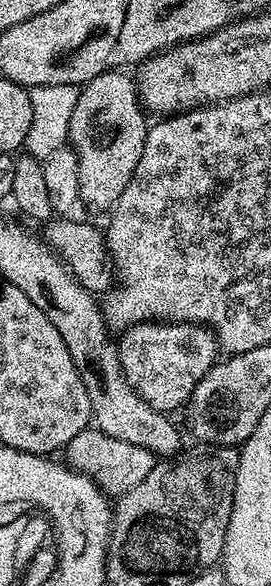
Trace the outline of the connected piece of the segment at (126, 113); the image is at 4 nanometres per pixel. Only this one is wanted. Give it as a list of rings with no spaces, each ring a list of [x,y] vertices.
[[[123,70],[97,74],[97,78],[82,85],[73,118],[69,118],[67,138],[77,154],[79,198],[82,207],[91,212],[114,209],[121,194],[125,194],[125,186],[129,186],[129,178],[133,178],[133,170],[137,170],[137,162],[141,162],[141,150],[145,150],[149,120],[139,103],[137,85],[127,74]]]

